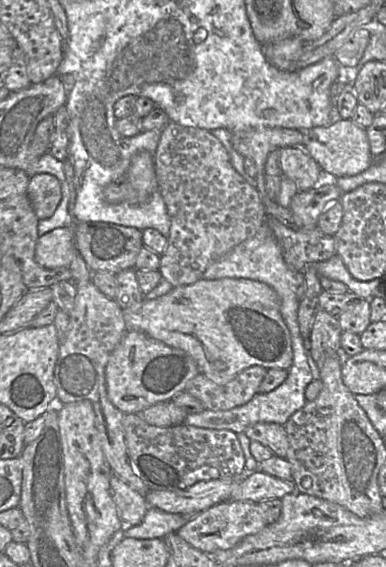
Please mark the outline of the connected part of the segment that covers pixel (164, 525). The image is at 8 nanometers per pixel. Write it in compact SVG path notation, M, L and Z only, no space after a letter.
M149 507L140 524L124 528L124 537L164 539L166 535L177 532L186 523L187 520L184 515L168 513L159 508Z

